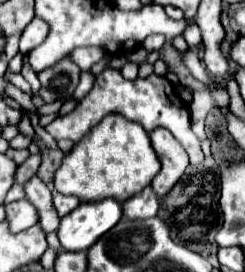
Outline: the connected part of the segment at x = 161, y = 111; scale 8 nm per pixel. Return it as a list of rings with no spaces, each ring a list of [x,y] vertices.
[[[104,69],[96,77],[96,83],[94,83],[92,91],[76,105],[76,109],[70,111],[70,113],[66,113],[66,115],[62,115],[62,117],[58,117],[58,119],[54,119],[46,127],[46,131],[56,141],[58,139],[72,139],[74,143],[78,143],[106,115],[114,115],[114,113],[126,117],[128,121],[134,121],[134,123],[142,125],[148,133],[154,131],[156,127],[162,127],[162,117],[164,117],[164,123],[172,123],[172,135],[186,149],[186,153],[190,157],[190,165],[196,165],[196,159],[200,159],[200,143],[198,143],[198,137],[190,129],[188,107],[178,99],[178,93],[174,91],[172,83],[166,77],[158,77],[158,75],[150,75],[146,79],[128,81],[128,79],[124,79],[120,75],[120,71],[116,71],[116,69]]]

